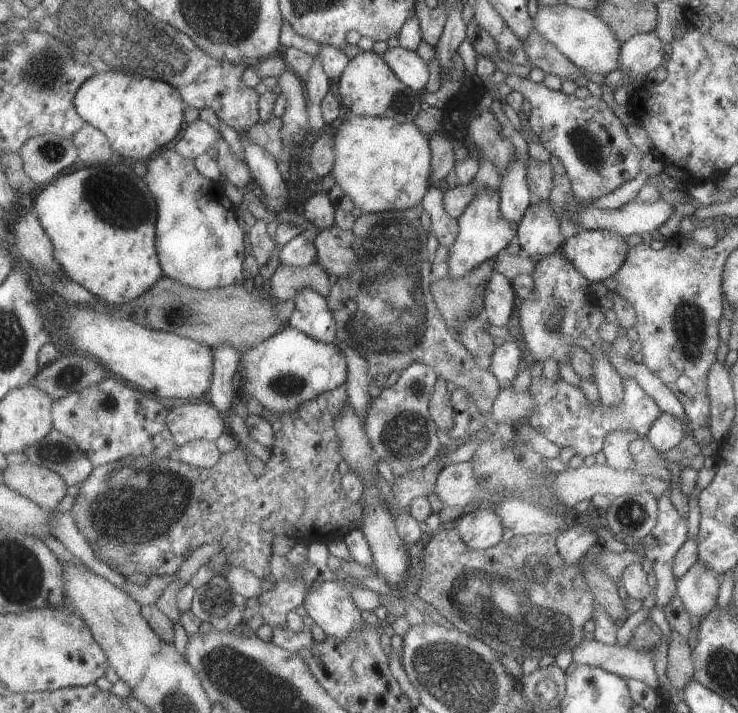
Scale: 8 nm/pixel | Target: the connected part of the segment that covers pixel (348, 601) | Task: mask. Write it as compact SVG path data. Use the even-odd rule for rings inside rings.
M323 581L313 585L306 593L303 604L314 623L327 635L344 639L356 628L362 630L363 616L349 589L336 581Z

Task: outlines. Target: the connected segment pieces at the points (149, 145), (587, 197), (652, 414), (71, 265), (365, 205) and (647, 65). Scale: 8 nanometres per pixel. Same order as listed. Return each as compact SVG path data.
M111 71L97 73L89 79L79 89L75 104L87 123L109 137L115 152L144 162L171 147L181 136L185 108L188 106L182 92L168 82Z
M513 73L506 74L503 81L512 90L522 94L527 106L531 130L537 135L538 143L542 144L550 156L556 156L561 161L566 172L569 189L579 203L593 202L637 175L641 152L629 142L619 119L595 94L589 95L585 99L577 99L573 94L566 95L561 91L549 90L543 83L534 83L529 77L525 79L517 74L513 75Z
M540 376L529 387L536 408L528 419L531 428L544 436L549 442L553 442L559 448L572 448L575 454L583 458L589 454L595 454L602 450L603 437L614 430L628 430L636 432L639 436L647 434L651 425L657 420L662 410L655 401L643 392L643 389L634 379L622 379L622 400L618 405L605 407L598 402L594 408L584 398L583 392L573 387L559 376L553 384L544 381Z
M80 165L43 186L33 206L54 244L54 255L67 278L111 305L130 303L164 277L158 255L158 204L144 177L131 166Z
M353 115L349 120L338 122L336 132L336 165L334 173L338 184L341 185L354 200L356 206L365 213L380 213L389 211L404 211L407 209L414 209L421 205L425 194L429 192L429 186L432 184L432 176L434 174L433 153L432 146L429 144L429 137L417 126L415 123L400 123L395 119L389 117L372 117L365 115Z
M639 33L620 44L618 68L627 72L634 80L632 89L644 82L646 74L666 63L667 47L655 33Z

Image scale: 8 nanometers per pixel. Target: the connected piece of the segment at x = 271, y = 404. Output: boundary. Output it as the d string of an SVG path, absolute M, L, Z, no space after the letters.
M292 326L240 354L245 370L243 392L255 397L269 410L285 414L303 403L347 384L346 356L335 343L326 343Z

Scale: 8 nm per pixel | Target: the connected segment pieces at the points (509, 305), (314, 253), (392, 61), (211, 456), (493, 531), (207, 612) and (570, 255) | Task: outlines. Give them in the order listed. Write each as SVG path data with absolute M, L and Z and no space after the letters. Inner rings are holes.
M495 272L486 284L486 288L484 296L485 316L490 324L504 327L509 322L511 312L517 307L515 304L517 293L514 285L504 274Z
M309 225L309 228L296 236L292 241L280 248L282 262L288 265L307 266L317 262L319 248L316 238L321 236L318 228Z
M399 46L387 50L383 56L395 74L409 88L421 92L430 79L430 66L417 54Z
M194 440L177 448L170 454L171 458L196 467L214 467L221 460L222 453L213 441Z
M487 506L463 514L455 528L470 548L475 550L496 547L509 537L500 516Z
M217 574L206 585L195 590L190 610L195 616L209 622L217 631L227 632L235 630L244 621L247 599L235 592L225 577Z
M583 229L564 240L558 250L590 282L612 276L623 264L628 246L620 234Z

